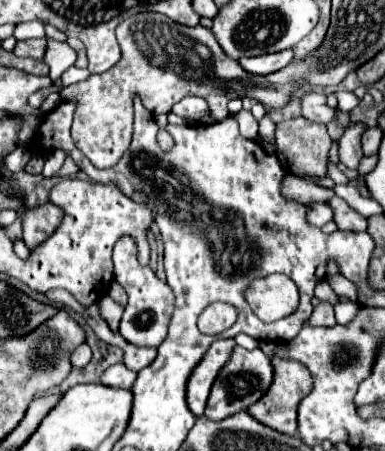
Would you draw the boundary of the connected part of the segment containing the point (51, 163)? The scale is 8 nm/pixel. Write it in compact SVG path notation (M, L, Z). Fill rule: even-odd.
M54 152L54 154L46 156L46 162L44 162L44 170L42 170L42 174L44 174L46 178L54 176L54 174L60 170L60 166L62 166L64 158L66 158L66 154L64 154L64 152Z

